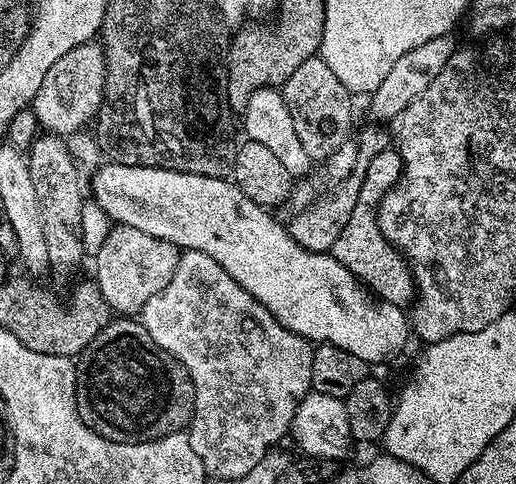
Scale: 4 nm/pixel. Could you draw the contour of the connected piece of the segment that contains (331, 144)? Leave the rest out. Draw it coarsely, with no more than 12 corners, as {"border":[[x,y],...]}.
{"border":[[320,55],[280,89],[310,161],[350,139],[354,97]]}

